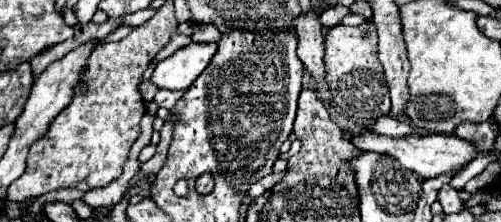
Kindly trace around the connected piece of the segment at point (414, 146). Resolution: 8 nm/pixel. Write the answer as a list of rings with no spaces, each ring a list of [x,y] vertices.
[[[367,129],[367,131],[357,135],[357,141],[353,141],[353,145],[357,145],[357,149],[393,155],[401,161],[401,165],[405,165],[405,169],[417,173],[417,177],[421,177],[421,179],[439,177],[439,175],[445,175],[445,173],[459,173],[479,153],[473,143],[469,143],[469,141],[457,137],[457,135],[439,135],[439,133],[437,135],[385,137],[385,135],[377,135],[377,133]]]

